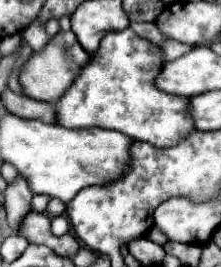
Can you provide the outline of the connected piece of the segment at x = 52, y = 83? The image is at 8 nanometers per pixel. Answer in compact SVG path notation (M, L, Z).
M58 31L44 49L32 51L30 59L22 65L20 75L18 75L22 93L36 101L54 103L64 93L66 85L70 85L70 81L74 81L74 73L78 73L78 69L86 63L86 57L88 57L88 53L80 47L80 43L76 41L76 35L72 31Z

